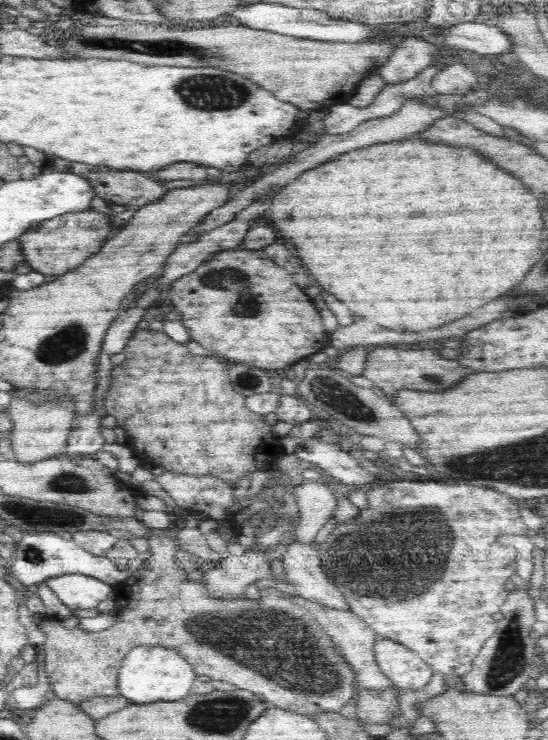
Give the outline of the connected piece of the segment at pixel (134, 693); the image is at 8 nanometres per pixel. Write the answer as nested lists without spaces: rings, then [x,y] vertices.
[[[140,646],[132,648],[122,659],[118,674],[120,695],[130,700],[129,704],[160,703],[160,700],[180,700],[191,692],[197,678],[194,669],[180,652],[159,646]]]

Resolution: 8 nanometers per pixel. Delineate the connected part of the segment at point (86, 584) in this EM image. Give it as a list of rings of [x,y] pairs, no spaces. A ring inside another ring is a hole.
[[[82,574],[58,576],[44,583],[70,609],[96,608],[114,594],[113,586]]]

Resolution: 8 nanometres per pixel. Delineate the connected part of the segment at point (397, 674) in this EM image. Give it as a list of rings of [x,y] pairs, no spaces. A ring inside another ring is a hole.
[[[378,636],[374,652],[380,670],[400,688],[422,690],[432,680],[433,670],[399,642]]]

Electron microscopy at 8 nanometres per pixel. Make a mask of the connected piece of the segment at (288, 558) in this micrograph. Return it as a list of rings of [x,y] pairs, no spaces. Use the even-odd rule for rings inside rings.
[[[291,537],[281,548],[286,580],[304,599],[312,600],[336,610],[348,610],[349,603],[342,593],[334,588],[321,567],[319,548],[314,544],[304,545]]]

